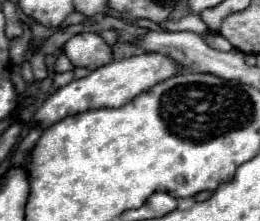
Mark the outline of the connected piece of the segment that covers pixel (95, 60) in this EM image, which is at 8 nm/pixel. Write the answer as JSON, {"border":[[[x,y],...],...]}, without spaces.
{"border":[[[81,32],[69,38],[63,46],[65,56],[71,60],[73,66],[85,66],[95,70],[103,64],[111,62],[111,46],[103,42],[103,38],[95,32]]]}

